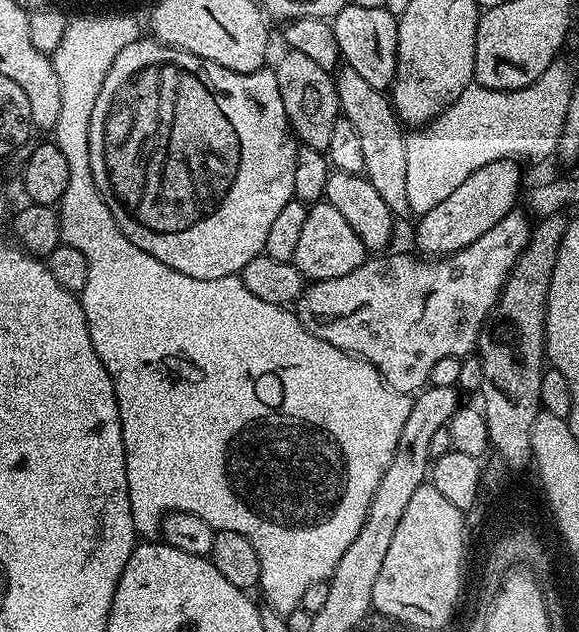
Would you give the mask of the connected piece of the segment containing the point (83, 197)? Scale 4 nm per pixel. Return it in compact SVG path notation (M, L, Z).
M79 17L76 21L68 20L64 37L54 49L55 74L57 83L61 83L61 115L57 115L53 144L59 148L61 155L65 155L69 169L69 181L57 206L59 226L63 229L61 241L62 244L77 247L77 251L81 251L81 255L85 255L89 262L89 277L81 294L81 304L93 347L109 371L111 382L115 384L133 519L136 523L143 523L143 520L159 523L169 513L192 513L205 519L205 523L209 523L216 531L224 529L245 535L249 543L253 543L253 551L257 551L257 559L261 563L258 588L263 589L266 604L286 615L300 608L305 587L309 587L309 583L327 581L334 574L337 563L341 563L341 555L345 555L345 551L349 551L349 543L357 539L357 531L361 531L365 523L369 503L373 503L373 495L393 459L397 439L401 439L401 427L405 427L411 401L408 394L390 389L367 361L342 353L337 347L325 343L325 339L313 335L299 322L290 308L257 299L257 295L245 287L242 276L193 279L189 275L181 275L181 271L173 271L173 267L165 267L165 263L141 251L141 247L133 244L117 227L109 207L105 207L93 183L93 169L89 167L89 119L93 115L93 103L97 103L97 95L109 67L126 45L140 40L140 37L139 25L131 17Z

